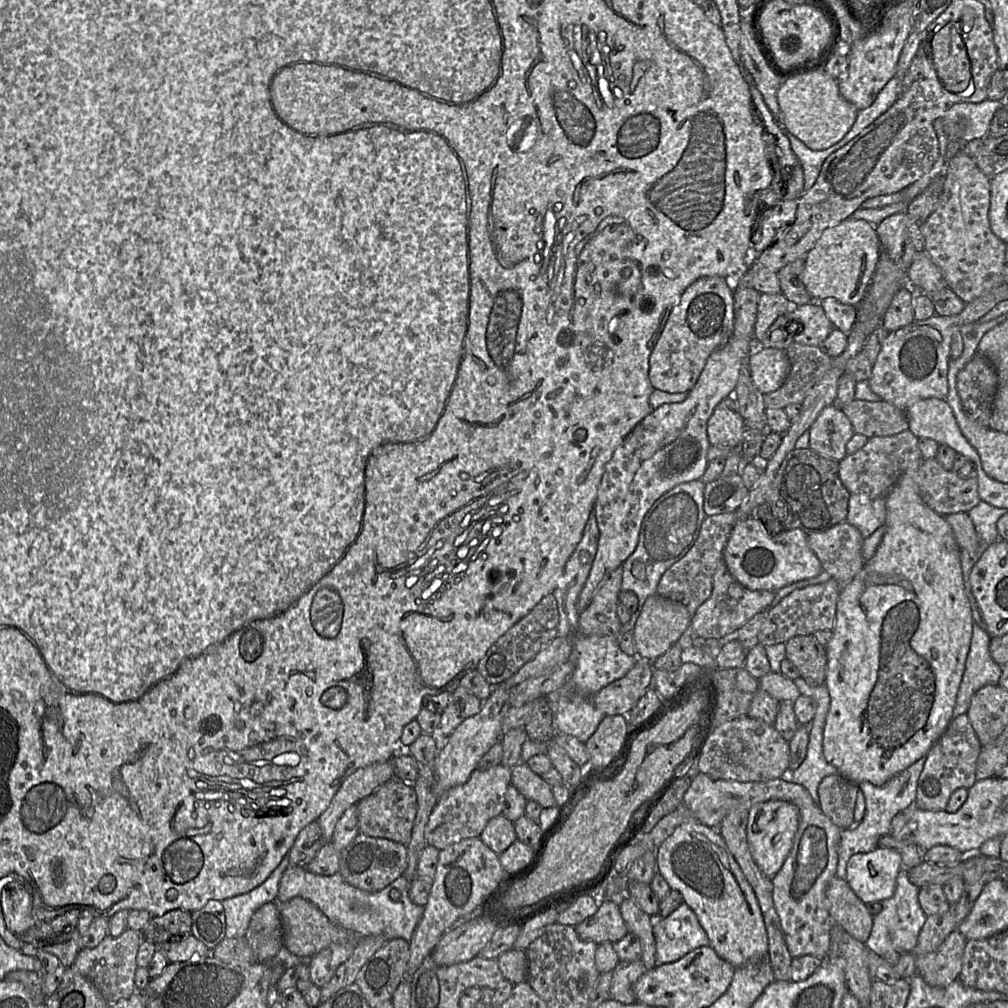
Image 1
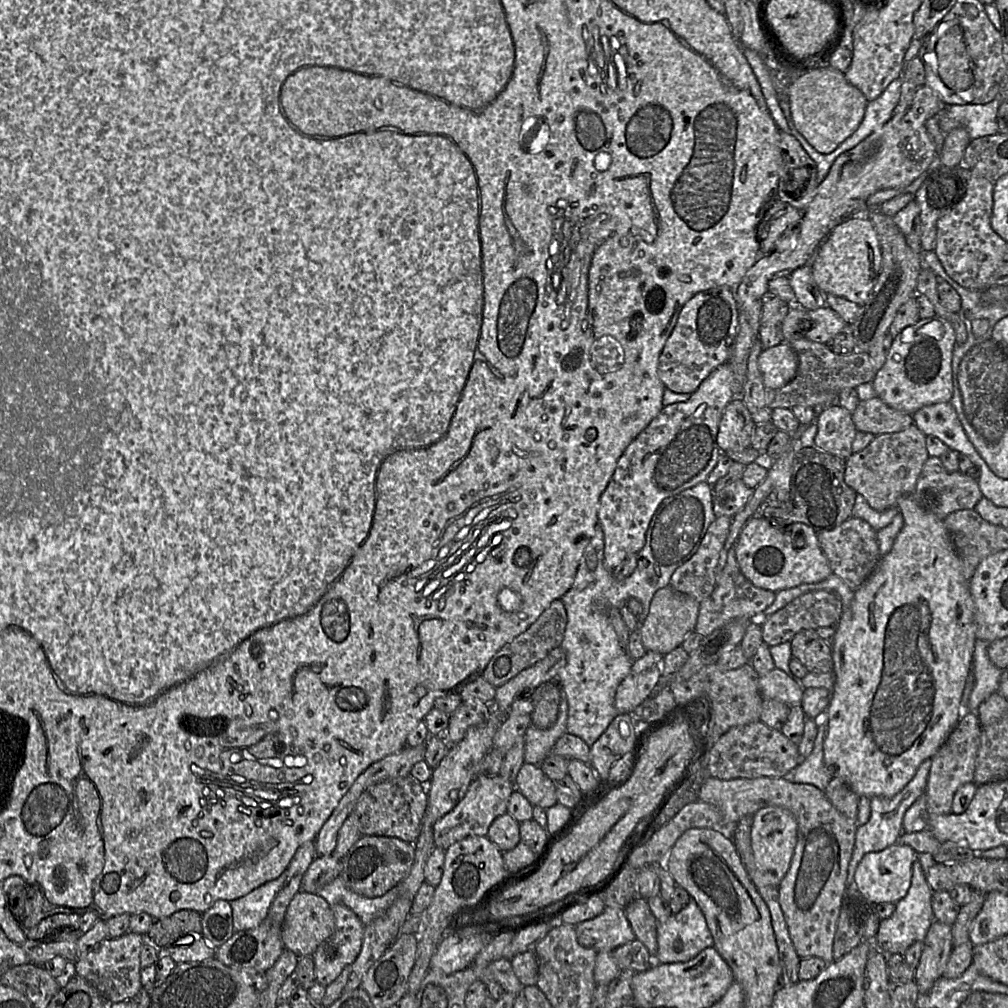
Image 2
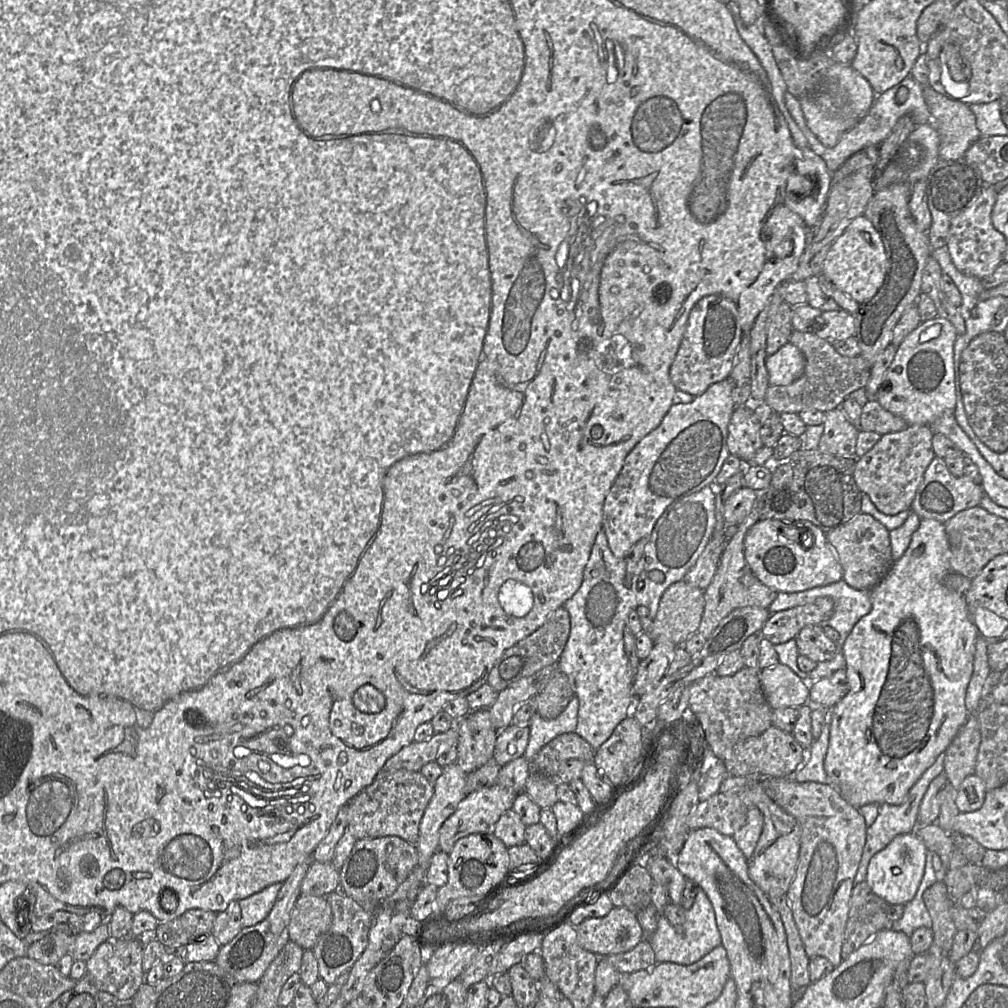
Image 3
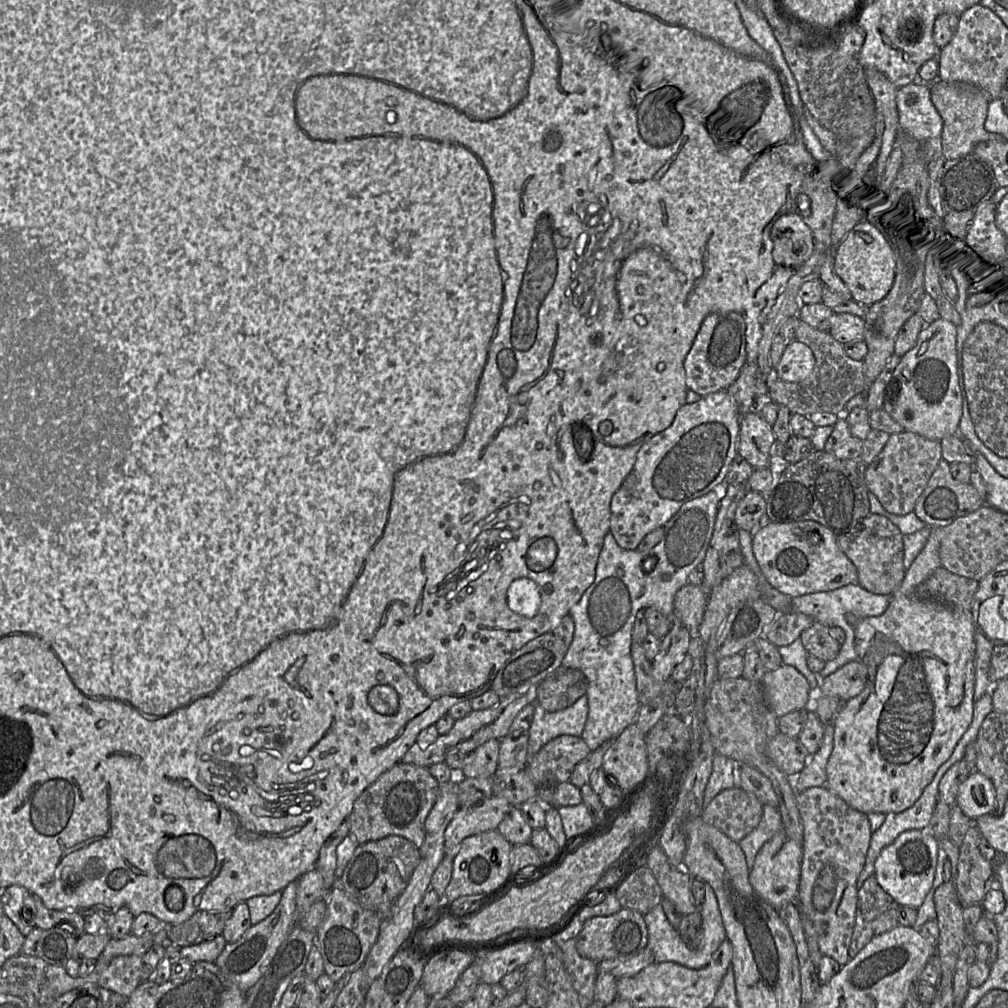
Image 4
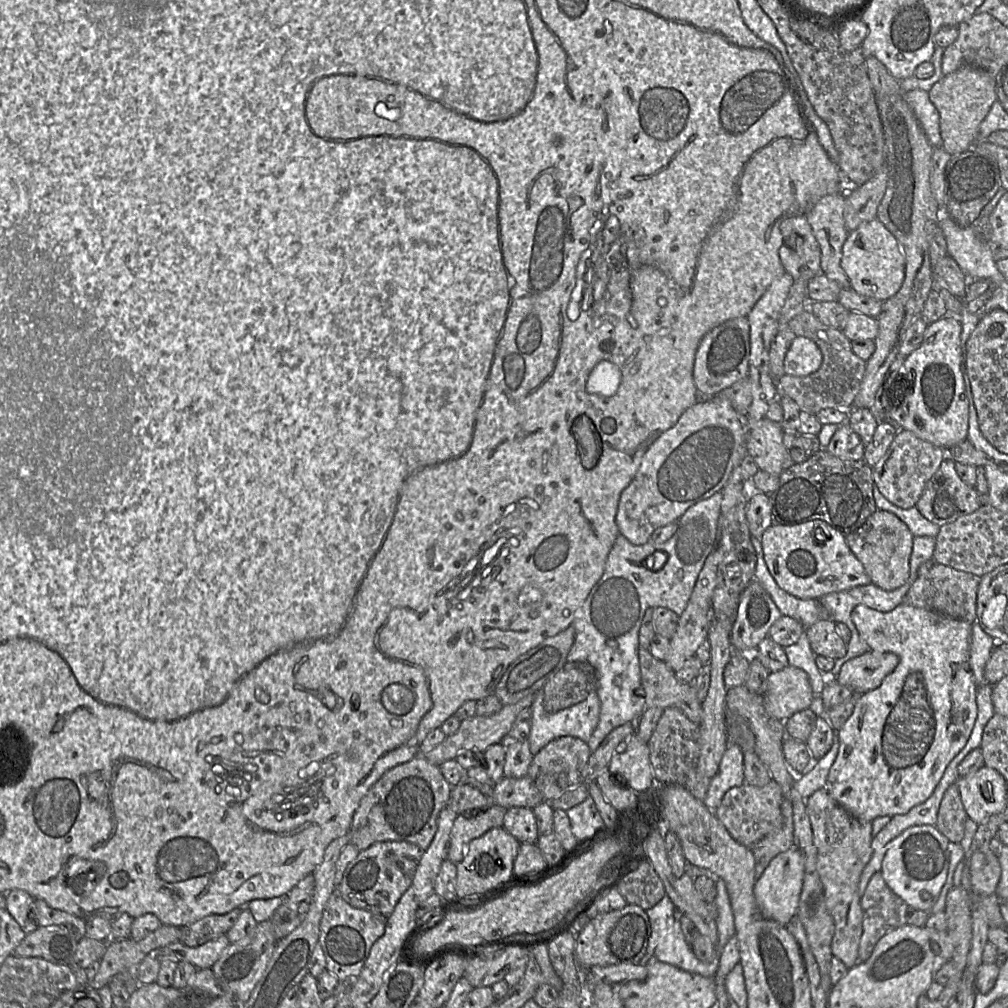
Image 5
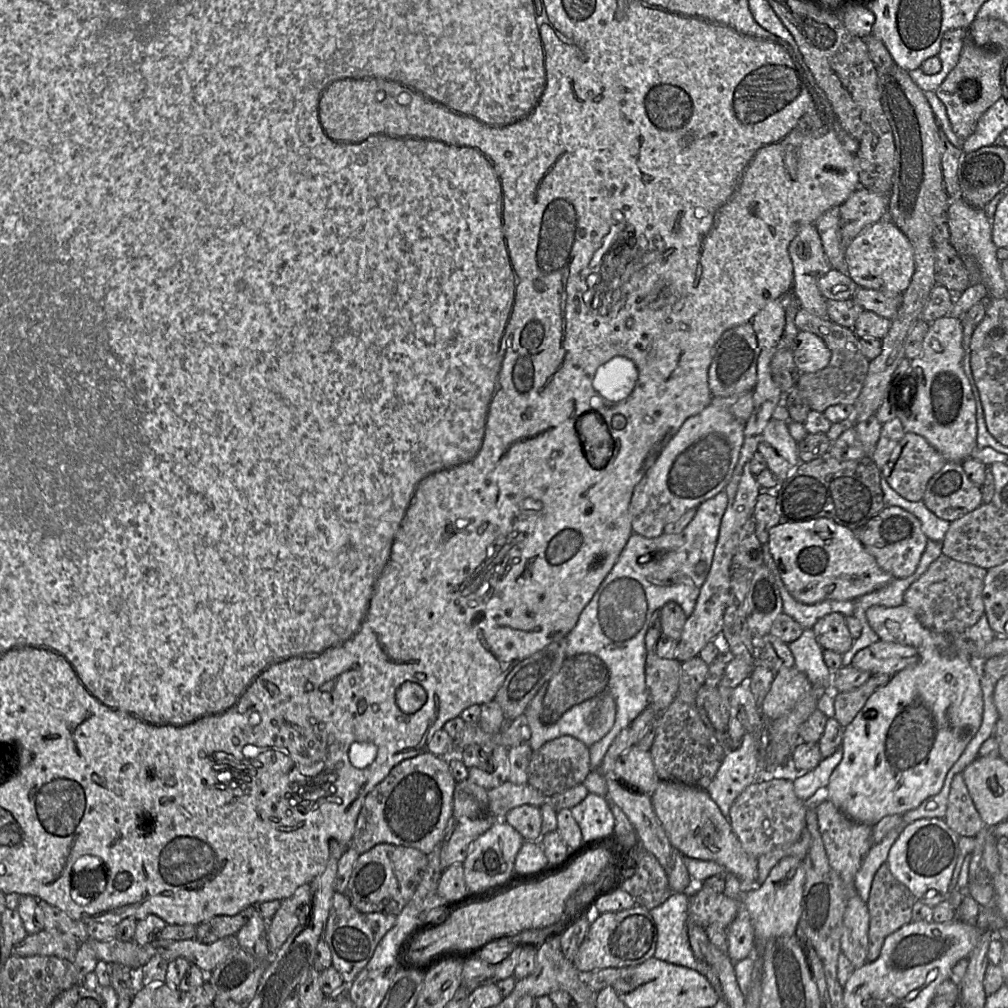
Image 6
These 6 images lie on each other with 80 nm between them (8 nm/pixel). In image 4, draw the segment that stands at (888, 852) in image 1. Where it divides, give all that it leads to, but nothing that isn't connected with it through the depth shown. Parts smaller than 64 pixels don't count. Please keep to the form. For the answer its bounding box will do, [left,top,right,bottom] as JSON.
[875,830,938,909]

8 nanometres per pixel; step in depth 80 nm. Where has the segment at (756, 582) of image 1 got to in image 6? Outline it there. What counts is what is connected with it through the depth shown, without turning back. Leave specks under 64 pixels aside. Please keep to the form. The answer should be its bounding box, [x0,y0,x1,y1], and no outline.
[767,518,894,604]

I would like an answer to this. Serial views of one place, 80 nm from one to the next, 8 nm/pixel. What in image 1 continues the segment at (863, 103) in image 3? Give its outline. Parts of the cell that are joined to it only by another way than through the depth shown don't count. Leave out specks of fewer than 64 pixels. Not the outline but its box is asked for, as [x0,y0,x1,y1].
[777,68,859,150]

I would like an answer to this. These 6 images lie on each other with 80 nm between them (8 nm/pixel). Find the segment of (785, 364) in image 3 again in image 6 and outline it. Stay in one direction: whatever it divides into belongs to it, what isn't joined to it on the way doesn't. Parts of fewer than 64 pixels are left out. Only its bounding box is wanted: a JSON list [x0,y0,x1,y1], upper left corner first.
[793,332,831,373]

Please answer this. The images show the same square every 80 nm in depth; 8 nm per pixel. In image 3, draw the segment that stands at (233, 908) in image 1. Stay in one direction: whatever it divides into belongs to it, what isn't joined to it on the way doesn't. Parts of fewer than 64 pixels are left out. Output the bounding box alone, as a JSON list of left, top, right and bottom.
[239,883,283,927]

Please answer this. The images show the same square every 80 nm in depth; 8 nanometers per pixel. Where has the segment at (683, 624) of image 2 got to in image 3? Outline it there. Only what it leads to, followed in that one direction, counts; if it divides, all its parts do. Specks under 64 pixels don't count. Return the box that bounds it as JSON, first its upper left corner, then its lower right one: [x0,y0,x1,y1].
[647,580,704,645]

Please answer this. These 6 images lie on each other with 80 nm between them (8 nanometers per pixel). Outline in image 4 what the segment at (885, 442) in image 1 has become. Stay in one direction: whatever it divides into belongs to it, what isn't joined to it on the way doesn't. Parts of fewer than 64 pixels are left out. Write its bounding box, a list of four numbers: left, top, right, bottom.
[866,431,941,514]

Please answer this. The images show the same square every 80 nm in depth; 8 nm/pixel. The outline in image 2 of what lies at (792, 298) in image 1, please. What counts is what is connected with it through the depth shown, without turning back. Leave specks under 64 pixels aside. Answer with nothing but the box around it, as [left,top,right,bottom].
[789,265,827,310]

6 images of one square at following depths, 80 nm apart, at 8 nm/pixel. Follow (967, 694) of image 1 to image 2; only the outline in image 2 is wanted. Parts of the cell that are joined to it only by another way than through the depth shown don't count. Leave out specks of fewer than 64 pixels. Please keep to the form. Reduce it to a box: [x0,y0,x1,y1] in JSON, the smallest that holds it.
[963,638,1002,714]

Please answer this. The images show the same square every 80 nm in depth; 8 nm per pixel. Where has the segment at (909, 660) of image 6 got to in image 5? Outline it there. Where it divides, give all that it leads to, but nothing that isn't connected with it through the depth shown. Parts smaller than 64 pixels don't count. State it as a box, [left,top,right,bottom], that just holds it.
[835,651,899,695]

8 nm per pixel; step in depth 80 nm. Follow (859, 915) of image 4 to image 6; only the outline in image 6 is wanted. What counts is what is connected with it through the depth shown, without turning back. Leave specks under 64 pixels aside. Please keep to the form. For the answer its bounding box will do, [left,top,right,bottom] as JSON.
[866,863,916,963]

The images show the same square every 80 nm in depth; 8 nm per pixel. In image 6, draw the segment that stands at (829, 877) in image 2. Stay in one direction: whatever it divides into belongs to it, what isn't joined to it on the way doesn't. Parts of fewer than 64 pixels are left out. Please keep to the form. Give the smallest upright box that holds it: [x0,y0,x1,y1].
[815,798,872,968]

